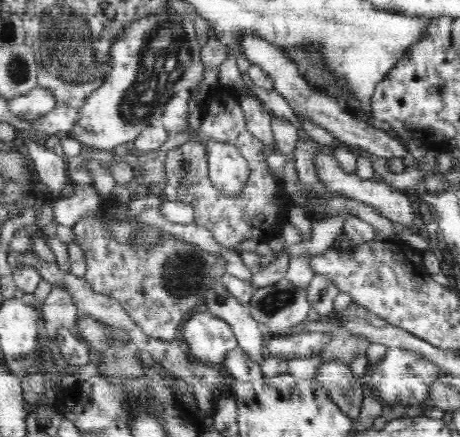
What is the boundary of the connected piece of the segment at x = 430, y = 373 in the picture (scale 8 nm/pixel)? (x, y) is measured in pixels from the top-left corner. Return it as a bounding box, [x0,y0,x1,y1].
[359,346,441,407]

